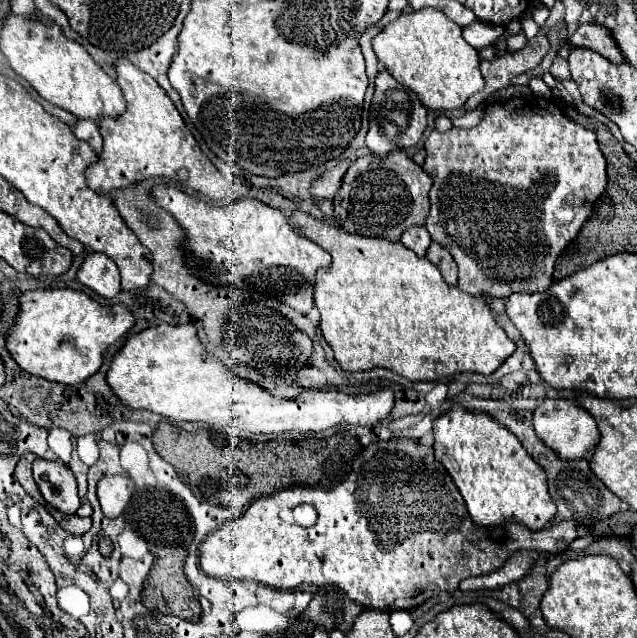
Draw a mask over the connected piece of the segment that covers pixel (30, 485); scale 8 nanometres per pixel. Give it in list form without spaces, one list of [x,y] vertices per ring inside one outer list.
[[[26,452],[26,454],[20,458],[20,462],[16,464],[16,478],[18,478],[18,482],[24,486],[24,490],[26,490],[36,502],[40,502],[42,506],[46,506],[46,502],[44,502],[44,498],[42,498],[42,494],[40,494],[34,478],[32,478],[32,462],[34,462],[34,460],[36,460],[36,456],[34,456],[32,452]]]

